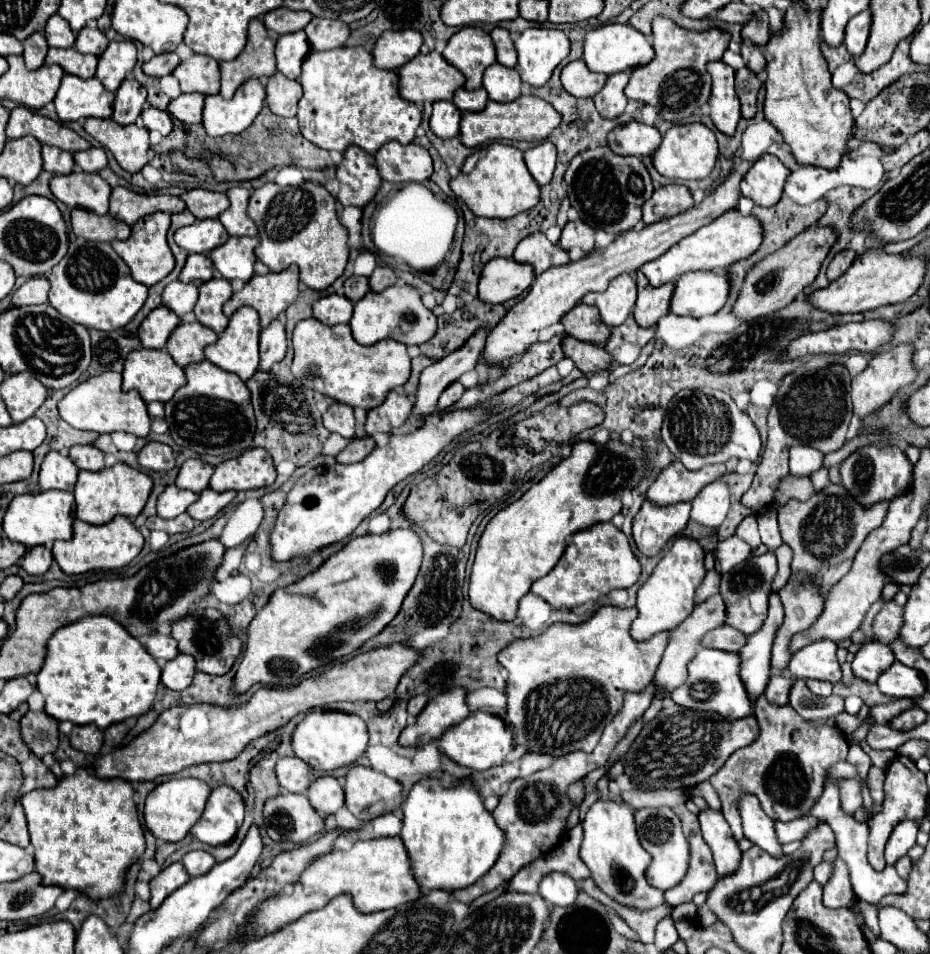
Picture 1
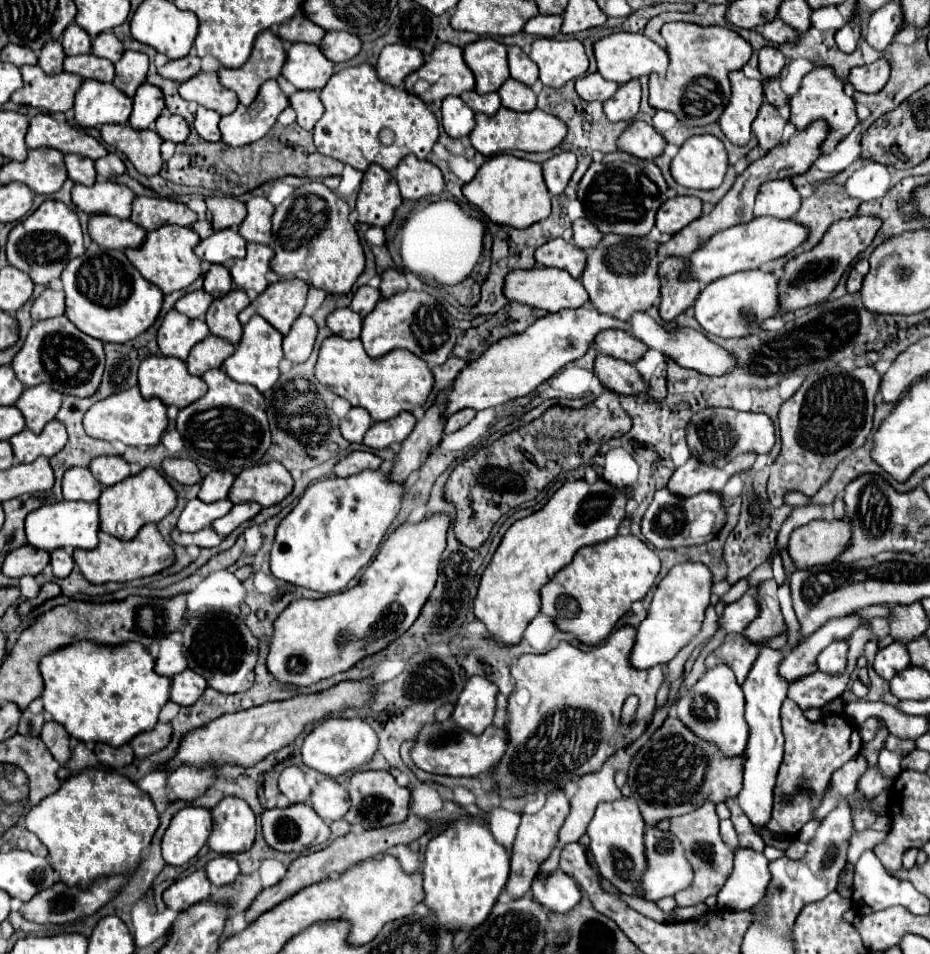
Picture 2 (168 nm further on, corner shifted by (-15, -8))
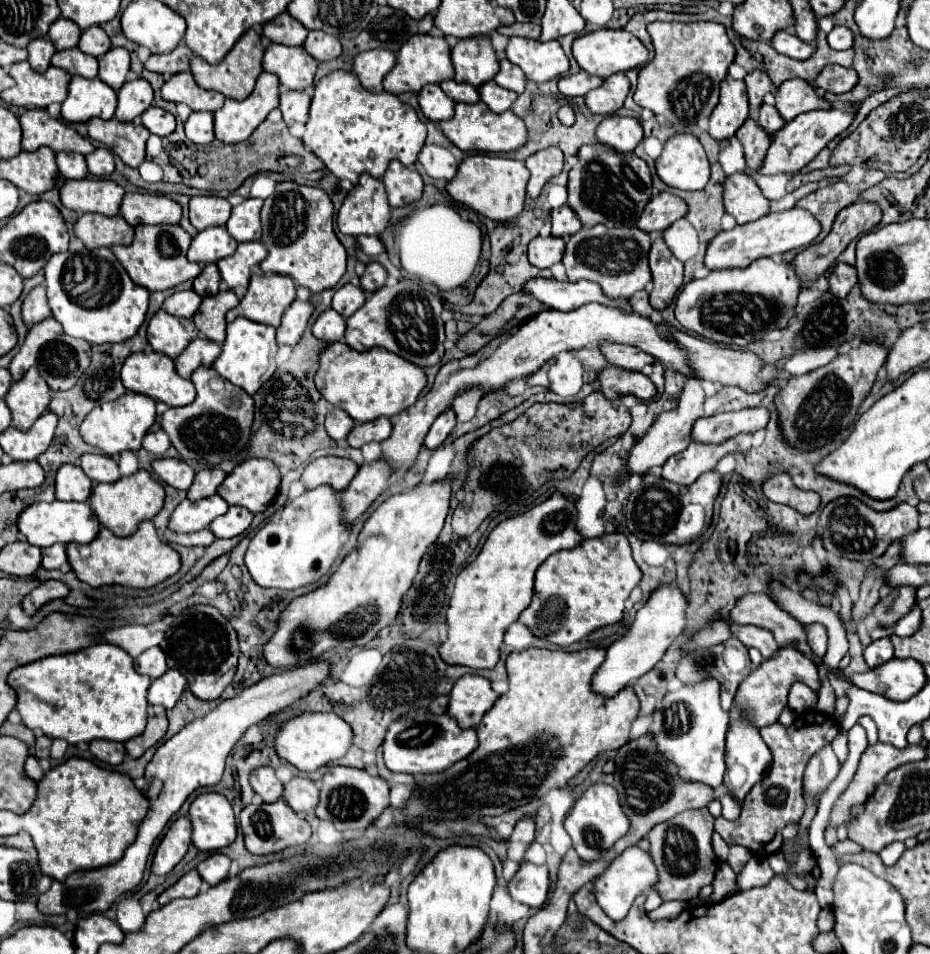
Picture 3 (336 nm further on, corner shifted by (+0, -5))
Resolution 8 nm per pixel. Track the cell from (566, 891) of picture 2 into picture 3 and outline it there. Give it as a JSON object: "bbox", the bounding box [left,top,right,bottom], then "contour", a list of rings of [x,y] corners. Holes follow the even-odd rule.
{"bbox":[508,861,548,909],"contour":[[[524,861],[516,875],[508,883],[512,899],[540,909],[548,897],[548,869],[546,865],[534,865]]]}

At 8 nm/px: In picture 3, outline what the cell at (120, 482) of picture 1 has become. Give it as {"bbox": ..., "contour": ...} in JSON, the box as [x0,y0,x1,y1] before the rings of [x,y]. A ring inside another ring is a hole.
{"bbox":[88,469,164,537],"contour":[[[140,469],[134,475],[118,479],[116,483],[96,485],[92,489],[92,495],[90,495],[88,503],[94,509],[94,513],[96,513],[96,517],[98,517],[98,521],[100,521],[102,527],[110,529],[118,537],[120,535],[126,537],[126,535],[136,533],[136,529],[138,529],[138,525],[142,521],[152,519],[154,515],[160,513],[160,509],[164,505],[164,487],[158,481],[154,481],[148,471]]]}

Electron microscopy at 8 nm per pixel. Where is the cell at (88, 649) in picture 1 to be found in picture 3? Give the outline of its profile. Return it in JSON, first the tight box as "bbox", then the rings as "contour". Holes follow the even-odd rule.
{"bbox":[8,643,150,745],"contour":[[[98,643],[86,649],[68,653],[68,655],[52,655],[44,657],[36,663],[28,663],[24,667],[16,667],[8,675],[8,685],[16,691],[16,711],[22,717],[22,723],[30,729],[50,737],[50,739],[64,739],[70,745],[90,743],[94,739],[108,739],[108,741],[128,741],[144,731],[146,725],[146,691],[150,687],[150,677],[136,673],[132,657],[116,645]]]}

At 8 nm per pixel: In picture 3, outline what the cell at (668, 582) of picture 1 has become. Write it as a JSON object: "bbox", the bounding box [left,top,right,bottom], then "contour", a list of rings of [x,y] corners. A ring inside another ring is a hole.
{"bbox":[592,585,688,699],"contour":[[[676,585],[658,587],[644,603],[644,607],[636,613],[636,619],[626,631],[626,635],[622,635],[618,641],[614,641],[608,647],[604,663],[592,677],[592,691],[610,699],[616,693],[620,693],[624,687],[640,679],[644,673],[648,673],[662,659],[670,643],[682,633],[686,605],[688,603]]]}

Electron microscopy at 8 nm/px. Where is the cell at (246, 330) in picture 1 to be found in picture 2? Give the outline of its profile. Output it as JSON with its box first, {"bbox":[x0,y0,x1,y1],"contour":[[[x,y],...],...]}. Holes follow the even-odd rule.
{"bbox":[223,316,283,392],"contour":[[[253,316],[245,326],[243,326],[243,338],[239,346],[235,348],[233,356],[229,356],[223,362],[225,372],[241,382],[241,384],[253,384],[259,392],[267,392],[279,378],[279,362],[283,360],[283,350],[281,350],[281,340],[283,336],[261,316]]]}

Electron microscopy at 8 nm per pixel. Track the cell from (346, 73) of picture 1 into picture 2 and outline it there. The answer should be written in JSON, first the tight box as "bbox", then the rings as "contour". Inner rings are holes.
{"bbox":[313,64,439,172],"contour":[[[371,64],[347,66],[335,72],[321,90],[321,102],[325,114],[313,128],[317,150],[361,172],[365,172],[373,162],[381,168],[393,170],[407,154],[425,160],[439,138],[437,118],[419,96],[381,82]],[[383,136],[395,136],[393,144],[381,144],[379,138]]]}

